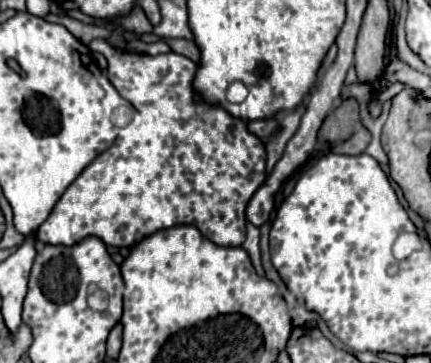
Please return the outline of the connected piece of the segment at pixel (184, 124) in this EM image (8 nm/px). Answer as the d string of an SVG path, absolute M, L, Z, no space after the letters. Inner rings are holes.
M91 40L89 48L93 48L95 52L101 52L109 66L107 66L107 76L111 80L111 84L115 86L115 90L119 92L121 98L125 98L139 115L134 115L133 120L127 126L122 128L122 134L113 142L113 146L109 150L105 150L103 154L99 154L81 174L79 178L65 190L65 194L61 196L61 200L57 202L57 206L53 208L51 216L41 224L41 228L37 230L37 238L45 244L77 244L77 240L83 240L85 236L97 236L101 238L105 244L109 246L133 246L135 242L139 242L141 238L163 230L163 228L171 228L171 226L179 226L179 224L191 224L195 228L199 228L199 232L209 238L211 242L219 244L219 246L241 246L245 242L245 208L247 202L251 200L251 196L255 194L255 190L261 186L261 182L267 178L265 174L265 160L267 160L267 152L265 152L265 144L263 140L259 140L255 134L251 134L247 130L247 122L237 120L233 116L229 116L223 108L219 106L207 106L203 100L199 100L193 94L193 76L195 76L195 62L189 60L187 56L175 54L175 52L167 52L167 54L157 54L157 56L149 56L149 54L133 54L133 52L125 52L125 50L115 50L113 46L109 46L105 40Z

